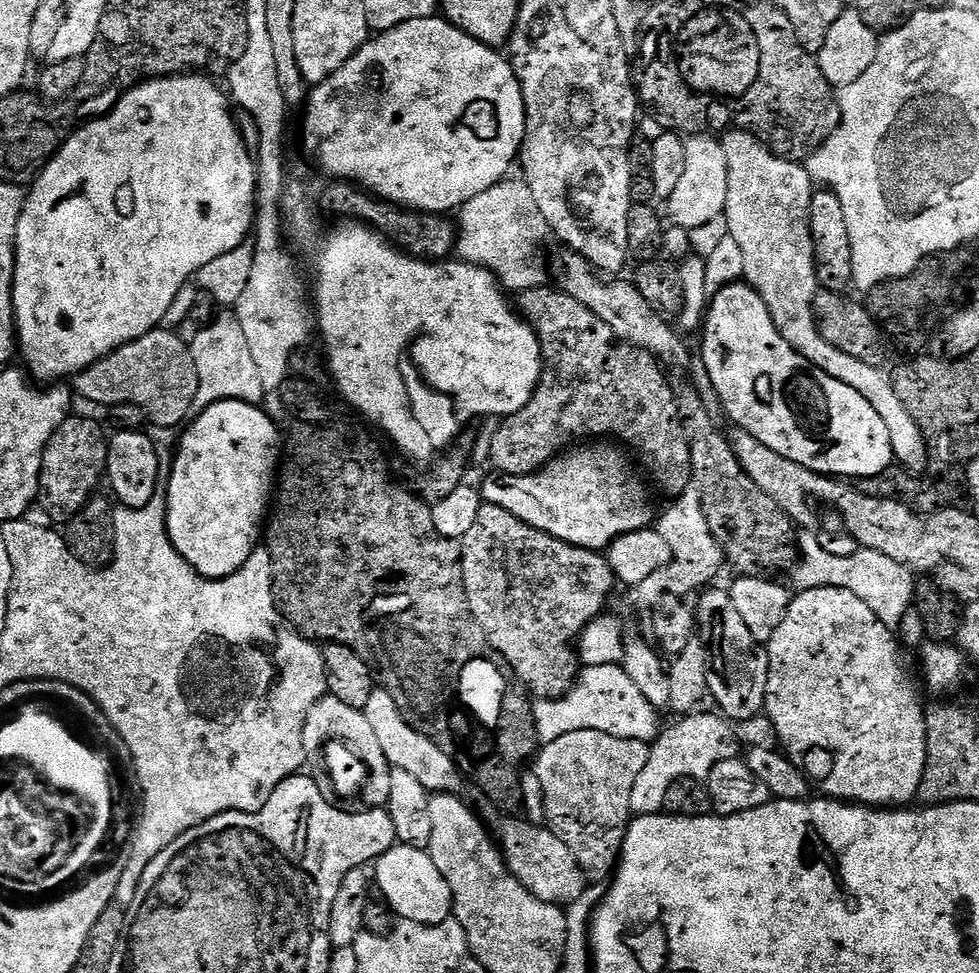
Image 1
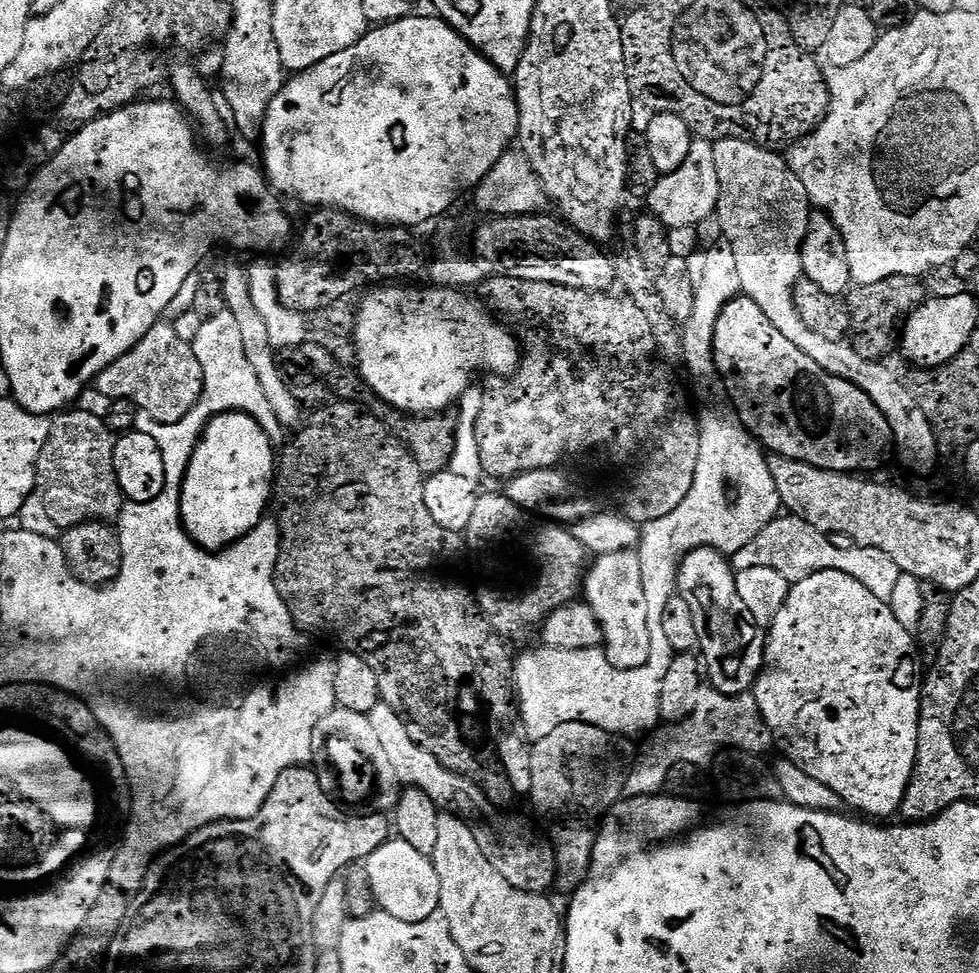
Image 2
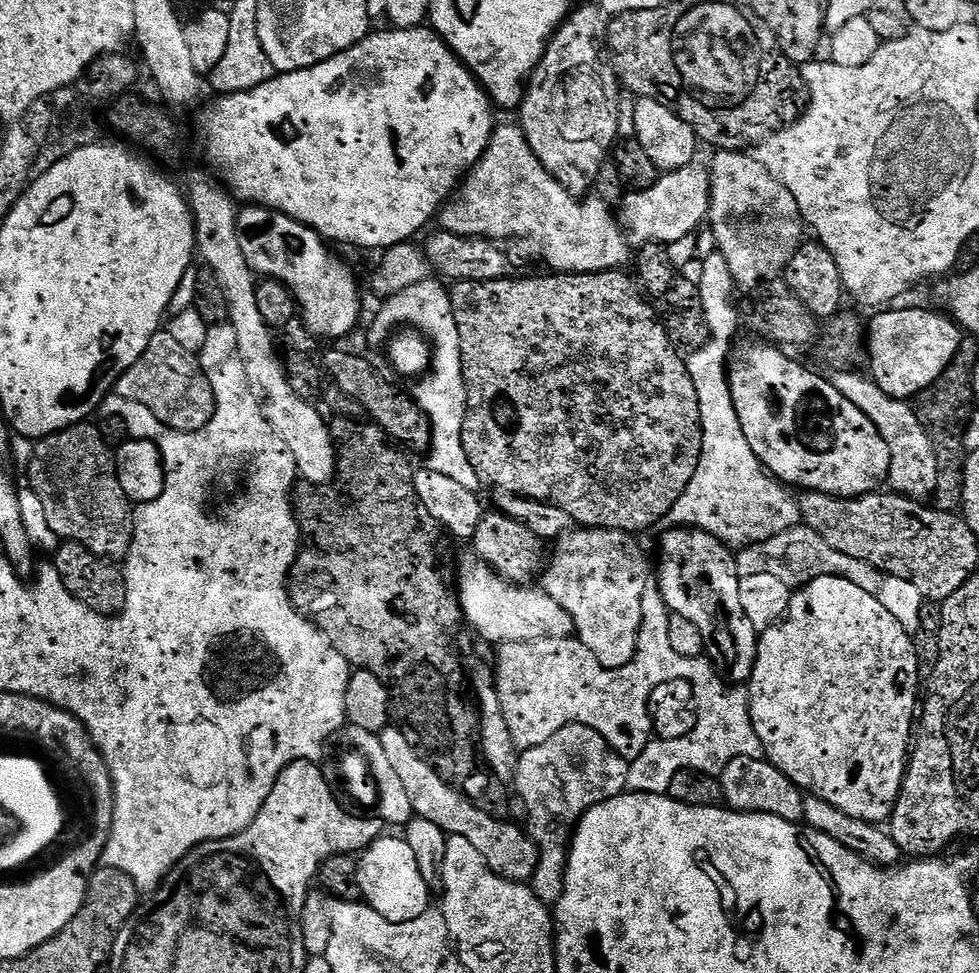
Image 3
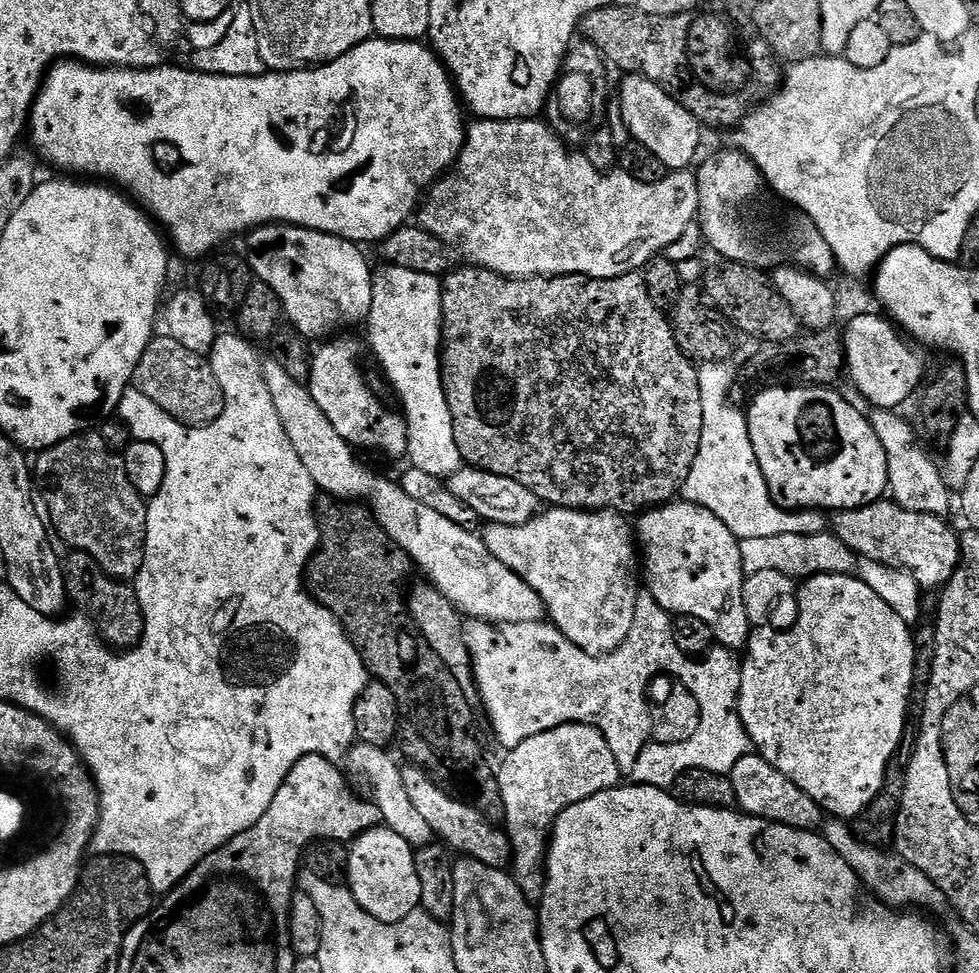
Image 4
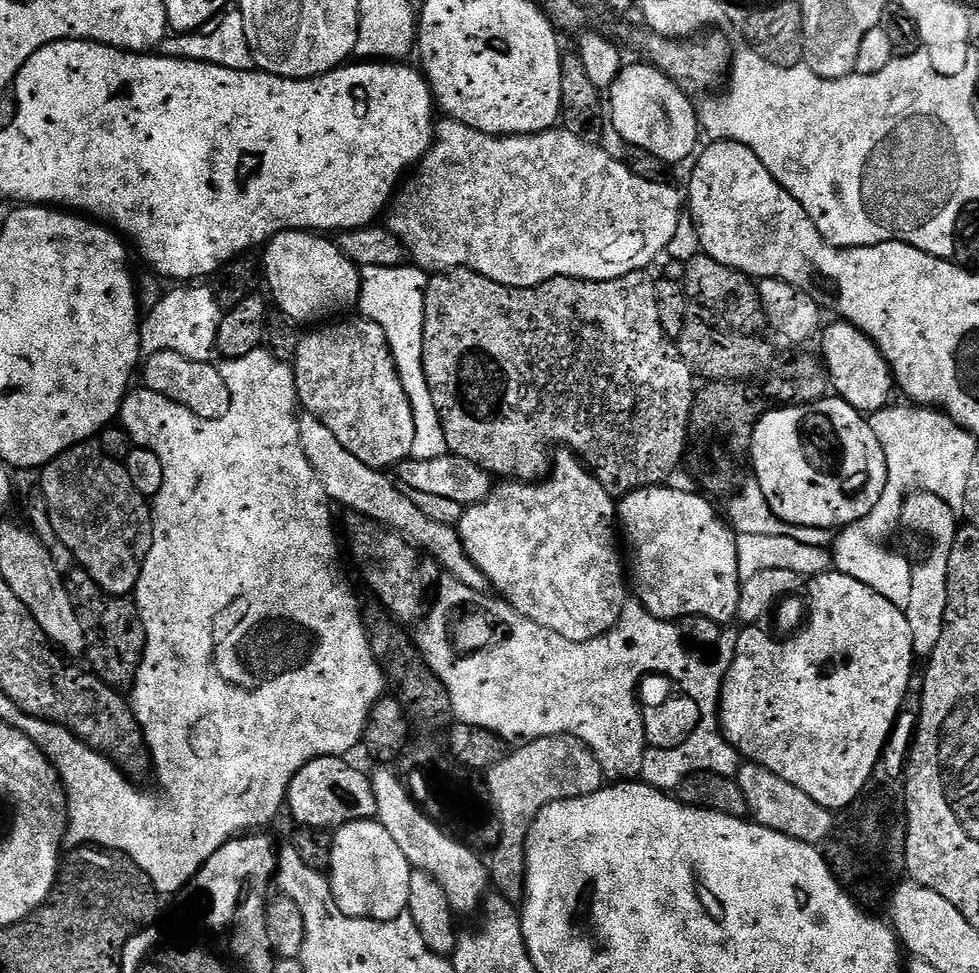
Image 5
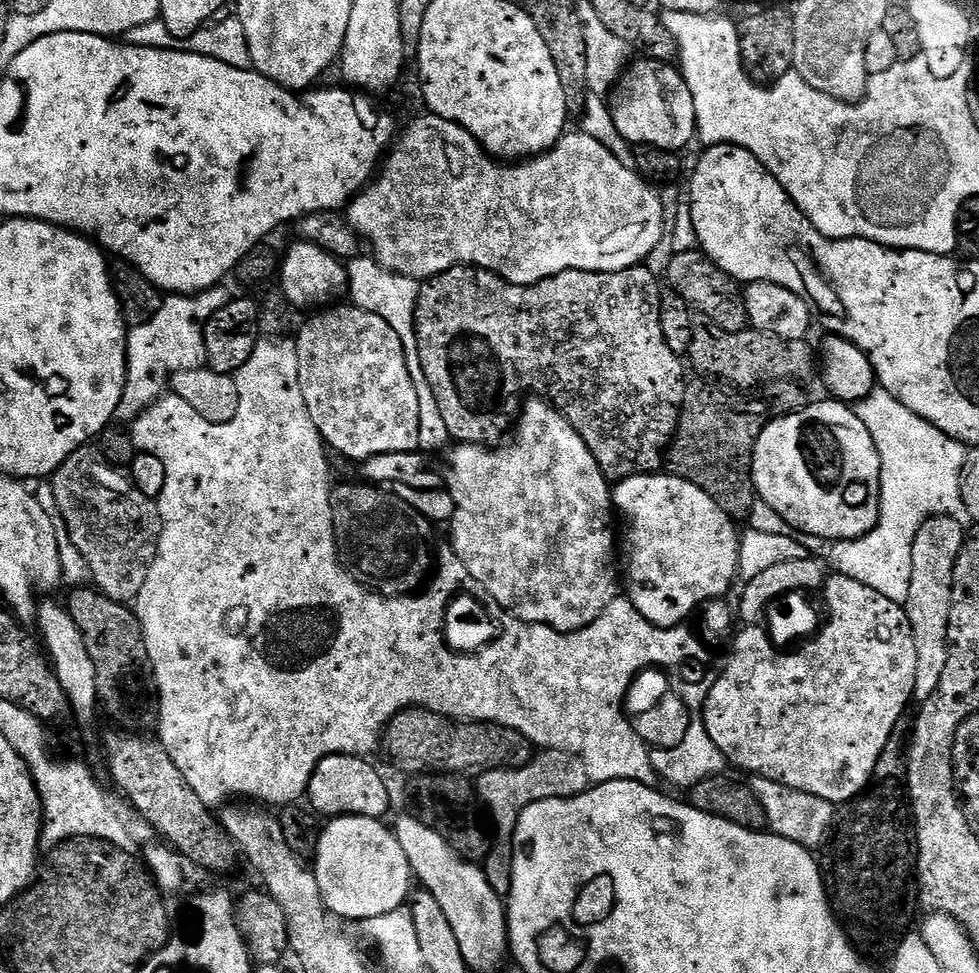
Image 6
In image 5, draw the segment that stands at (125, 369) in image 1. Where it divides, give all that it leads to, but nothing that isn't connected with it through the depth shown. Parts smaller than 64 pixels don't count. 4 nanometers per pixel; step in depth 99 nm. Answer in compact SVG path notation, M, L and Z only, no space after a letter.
M153 352L143 361L142 372L143 368L143 387L154 390L175 404L181 404L199 420L221 420L230 410L232 395L215 363L191 360L177 352Z

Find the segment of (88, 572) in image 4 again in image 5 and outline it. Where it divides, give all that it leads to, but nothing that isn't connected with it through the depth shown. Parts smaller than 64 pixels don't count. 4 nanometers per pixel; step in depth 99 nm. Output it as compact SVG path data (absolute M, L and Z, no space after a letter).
M79 566L73 567L65 575L64 585L74 602L78 622L82 622L86 660L89 660L87 663L91 671L117 690L123 689L123 684L131 685L136 679L140 663L144 661L146 646L146 626L135 603L131 599L104 592L102 586L90 578L88 571Z

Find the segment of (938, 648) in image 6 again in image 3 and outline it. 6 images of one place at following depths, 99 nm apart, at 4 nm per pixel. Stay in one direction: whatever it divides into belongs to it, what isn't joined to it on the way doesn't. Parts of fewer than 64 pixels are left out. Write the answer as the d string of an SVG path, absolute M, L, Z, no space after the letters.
M840 370L831 377L832 384L843 396L850 398L850 402L854 402L854 406L858 406L858 410L862 410L862 414L866 414L866 418L870 418L870 422L874 422L874 426L878 430L878 434L886 442L886 446L890 446L890 470L886 477L887 483L890 485L893 493L907 496L909 500L927 501L928 495L935 490L940 484L940 464L936 461L936 448L933 437L928 435L924 428L923 422L916 417L916 409L907 400L895 400L890 394L880 391L880 387L874 383L867 375L859 376L861 373L856 370Z

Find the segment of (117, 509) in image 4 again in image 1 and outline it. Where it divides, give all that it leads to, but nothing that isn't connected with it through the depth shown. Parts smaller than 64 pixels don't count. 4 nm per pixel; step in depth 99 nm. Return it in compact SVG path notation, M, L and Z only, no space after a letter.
M70 415L64 420L49 440L42 458L40 492L48 503L48 512L59 522L71 520L78 510L97 495L96 488L105 479L108 471L109 437L104 437L101 421Z

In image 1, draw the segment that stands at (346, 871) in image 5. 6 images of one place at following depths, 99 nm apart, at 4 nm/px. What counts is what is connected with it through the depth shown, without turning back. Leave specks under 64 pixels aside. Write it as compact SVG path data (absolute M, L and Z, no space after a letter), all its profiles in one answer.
M397 843L386 854L382 854L374 864L374 884L379 895L383 896L389 909L400 920L409 920L419 924L440 924L452 916L452 891L438 874L438 866L434 866L431 856L422 848L411 848Z

